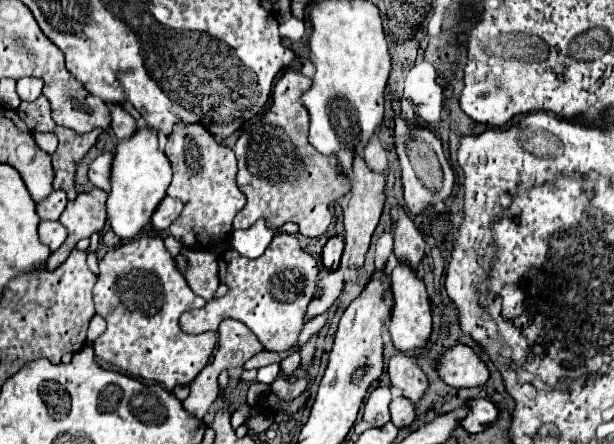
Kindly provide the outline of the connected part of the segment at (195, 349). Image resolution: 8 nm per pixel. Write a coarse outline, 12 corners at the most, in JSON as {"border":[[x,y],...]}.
{"border":[[159,236],[103,256],[97,360],[167,390],[207,366],[189,288]]}

